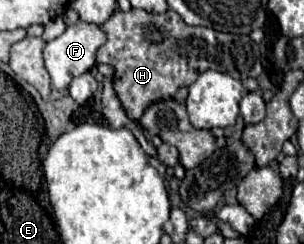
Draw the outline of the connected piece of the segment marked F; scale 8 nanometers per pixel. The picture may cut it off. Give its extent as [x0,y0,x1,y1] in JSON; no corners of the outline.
[44,21,106,89]

